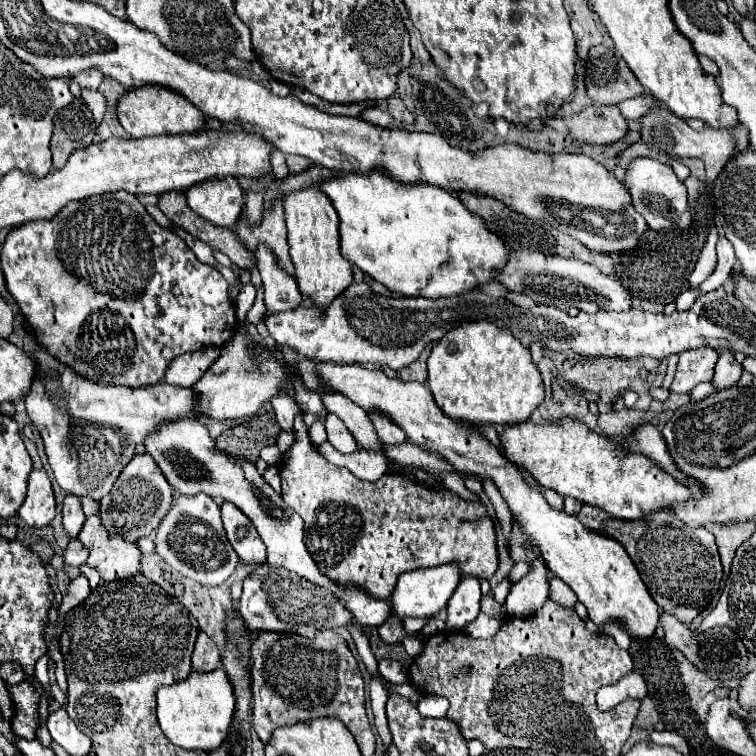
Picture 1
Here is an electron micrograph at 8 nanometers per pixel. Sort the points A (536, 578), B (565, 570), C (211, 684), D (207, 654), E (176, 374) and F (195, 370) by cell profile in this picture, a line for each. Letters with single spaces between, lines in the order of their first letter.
A
B
C
D
E F

